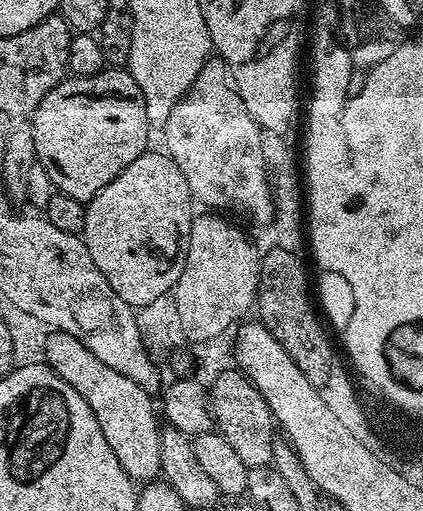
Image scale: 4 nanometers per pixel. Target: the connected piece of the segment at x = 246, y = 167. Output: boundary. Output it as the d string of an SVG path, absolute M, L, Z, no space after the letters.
M213 55L206 61L205 66L199 71L195 83L182 95L181 102L175 107L175 111L171 111L171 119L167 119L167 123L163 126L163 133L165 133L164 152L169 154L169 157L175 163L175 167L179 167L179 171L183 171L183 175L187 179L187 187L198 206L205 205L201 207L209 211L220 211L225 215L232 215L231 213L234 213L237 217L250 217L257 225L265 225L269 220L271 222L274 220L273 189L270 185L269 166L266 164L264 157L265 141L263 140L263 130L261 126L255 123L255 119L251 119L251 115L247 111L243 99L237 93L237 88L233 86L227 63L222 61L220 57Z

